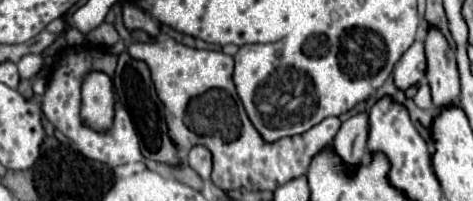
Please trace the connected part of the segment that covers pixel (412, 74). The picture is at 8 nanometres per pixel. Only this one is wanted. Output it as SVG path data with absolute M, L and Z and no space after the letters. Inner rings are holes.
M415 41L413 47L409 47L409 51L405 51L405 55L399 59L393 71L393 81L397 89L407 91L409 87L415 87L423 77L425 77L423 41Z

